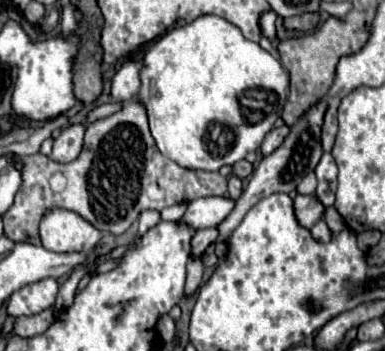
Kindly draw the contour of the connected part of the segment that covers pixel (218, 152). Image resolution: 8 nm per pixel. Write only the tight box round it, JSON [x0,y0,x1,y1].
[139,16,289,170]

